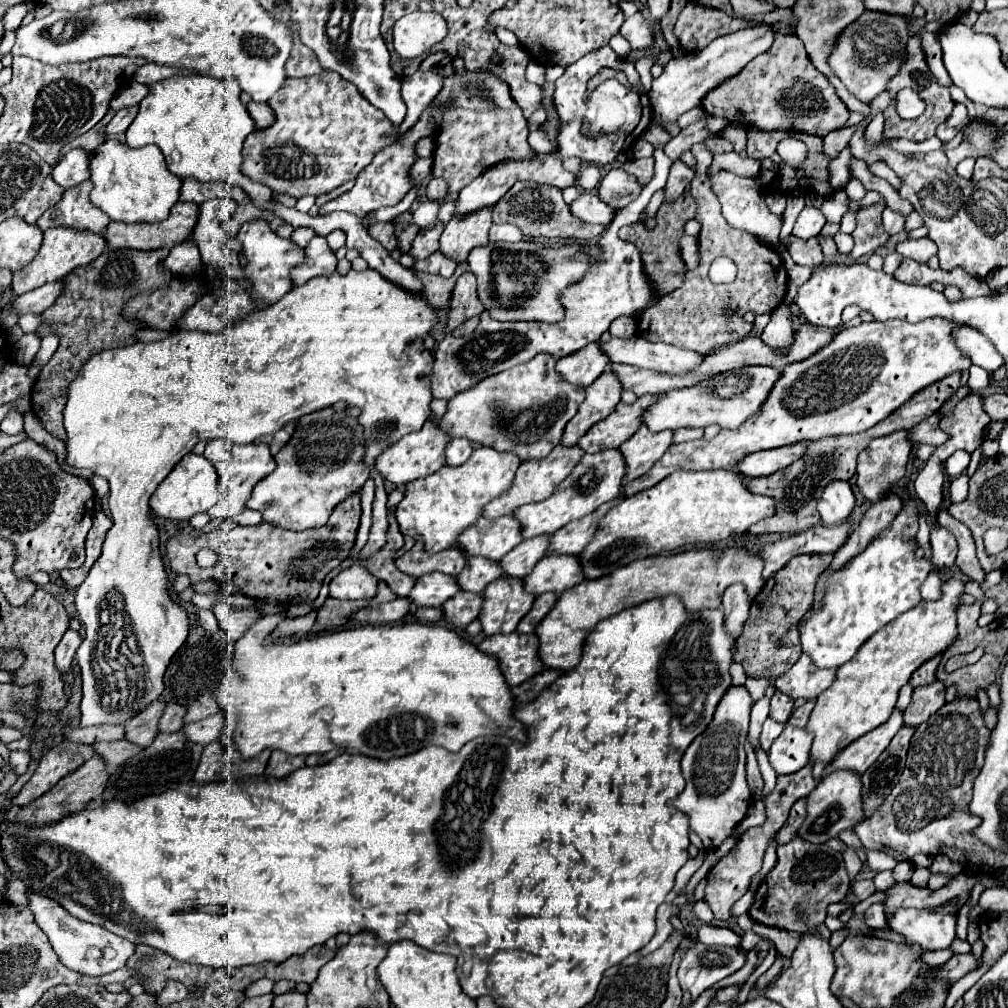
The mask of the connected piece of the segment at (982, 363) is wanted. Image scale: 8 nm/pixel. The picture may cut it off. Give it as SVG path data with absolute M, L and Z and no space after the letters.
M964 325L964 327L958 327L958 333L954 333L954 339L958 341L958 347L964 353L970 353L972 363L986 369L988 373L994 373L998 367L1004 365L1002 355L980 331Z

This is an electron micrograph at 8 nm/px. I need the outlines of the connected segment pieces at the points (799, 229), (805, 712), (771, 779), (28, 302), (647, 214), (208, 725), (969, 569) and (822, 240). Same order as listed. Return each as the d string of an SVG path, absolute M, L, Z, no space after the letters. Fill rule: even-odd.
M804 207L794 223L794 229L792 229L792 235L798 237L798 239L812 239L820 233L820 229L824 227L826 223L826 217L816 209L816 207Z
M806 701L802 707L798 707L798 709L790 715L788 723L794 725L794 727L804 727L806 721L808 721L808 717L810 717L810 713L812 713L812 709L814 709L814 705L816 705L814 701Z
M761 748L757 749L756 757L758 760L759 770L764 780L764 787L761 798L763 799L768 793L772 792L777 780L777 773L772 768L768 754Z
M54 281L54 283L46 283L34 291L28 291L20 297L16 297L12 303L14 303L14 309L24 315L24 313L42 313L46 311L62 293L64 289L64 281Z
M664 189L654 193L645 210L641 214L640 221L645 222L647 218L653 218L664 200Z
M216 713L206 719L200 719L198 723L186 723L182 727L182 733L192 743L208 745L210 741L214 741L222 735L222 729L224 729L224 713Z
M942 509L938 513L938 523L942 527L946 527L948 531L954 533L956 541L958 541L958 557L956 557L956 567L968 575L972 581L982 583L986 573L980 567L978 559L976 559L976 551L974 551L974 539L970 537L970 529L966 529L966 525L962 525L960 521L956 521L954 517L950 517L950 513L946 509Z
M820 233L816 239L818 239L820 247L822 247L822 253L824 253L824 259L826 259L826 263L832 263L832 261L836 261L836 257L838 257L838 251L836 251L834 239L832 239L832 237L828 237L828 235L822 235L822 233Z

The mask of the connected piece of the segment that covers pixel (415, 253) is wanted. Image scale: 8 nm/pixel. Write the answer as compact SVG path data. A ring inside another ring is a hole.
M442 225L434 227L434 229L428 229L428 231L422 231L416 235L416 239L412 241L412 247L410 247L410 255L414 259L426 259L430 257L430 253L434 253L438 249L438 237L442 235Z

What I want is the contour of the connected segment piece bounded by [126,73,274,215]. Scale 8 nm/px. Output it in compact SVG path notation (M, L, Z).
M194 73L174 75L150 85L148 95L140 101L136 119L126 131L126 143L130 147L154 143L162 151L168 169L176 177L194 177L198 181L224 179L228 183L240 185L258 209L274 215L272 191L240 173L242 143L252 131L254 121L240 103L238 81Z

